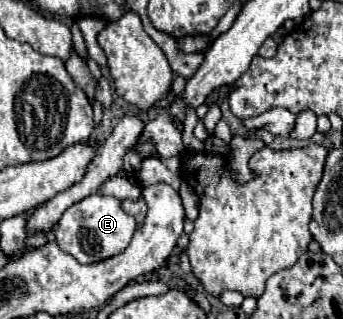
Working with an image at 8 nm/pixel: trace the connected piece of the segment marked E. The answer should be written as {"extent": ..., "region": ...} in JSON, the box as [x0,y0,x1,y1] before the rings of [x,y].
{"extent":[53,194,137,264],"region":[[[93,194],[73,204],[69,210],[65,210],[61,220],[55,224],[53,234],[61,250],[71,254],[81,264],[91,264],[121,254],[129,246],[135,228],[137,222],[135,218],[131,218],[131,214],[123,210],[121,200],[107,198],[103,194]]]}

